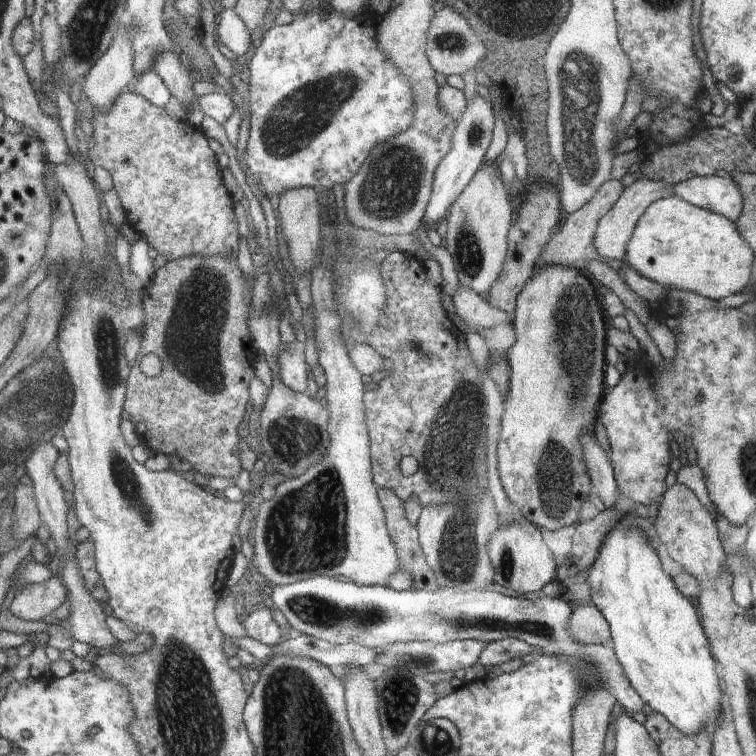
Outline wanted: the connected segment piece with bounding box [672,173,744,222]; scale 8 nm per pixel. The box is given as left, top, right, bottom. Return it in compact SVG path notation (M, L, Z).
M730 173L725 176L696 176L684 182L675 183L674 195L710 212L729 217L736 222L742 210L742 194Z

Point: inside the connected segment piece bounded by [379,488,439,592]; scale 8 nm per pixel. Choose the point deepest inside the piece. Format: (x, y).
(414, 573)

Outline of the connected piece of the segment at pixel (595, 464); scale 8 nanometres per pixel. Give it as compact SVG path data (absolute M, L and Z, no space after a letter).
M582 434L581 443L592 475L594 492L591 494L596 494L606 508L614 507L617 484L609 458L606 457L598 440L594 440L592 436Z

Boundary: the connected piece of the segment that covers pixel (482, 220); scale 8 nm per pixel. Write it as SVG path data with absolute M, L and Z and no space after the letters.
M494 161L482 164L469 186L462 191L446 216L446 249L452 256L458 280L462 286L472 288L486 298L494 280L502 270L507 254L507 238L514 222L514 207L501 180L499 168Z

